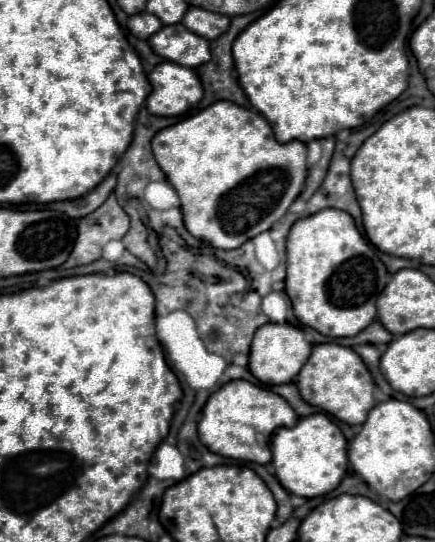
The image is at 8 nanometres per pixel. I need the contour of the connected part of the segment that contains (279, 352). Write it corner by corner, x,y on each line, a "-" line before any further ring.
269,322
257,328
253,336
251,354
249,354
249,370
261,384
287,384
297,378
309,354
311,354
311,344
305,340
305,334
301,328
293,324

